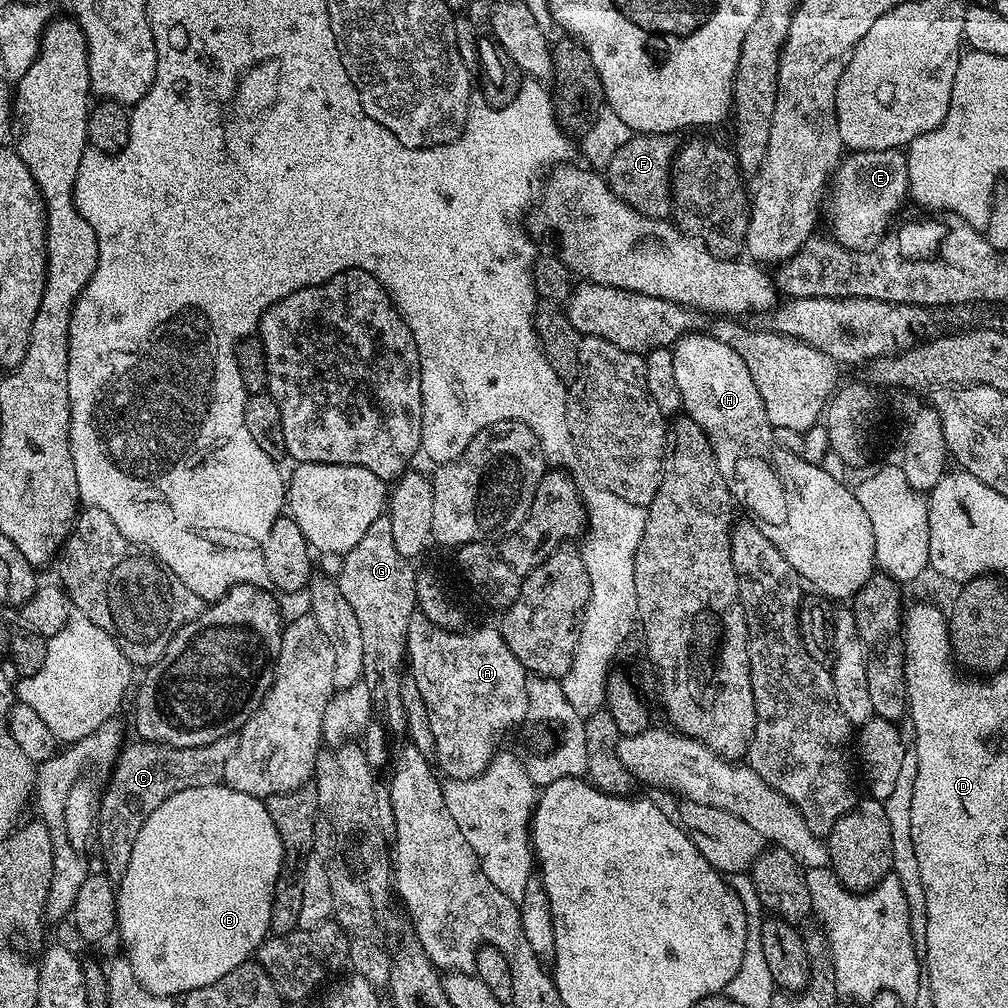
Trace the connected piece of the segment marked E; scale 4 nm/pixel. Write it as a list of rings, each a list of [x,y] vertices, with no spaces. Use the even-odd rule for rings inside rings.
[[[895,148],[849,153],[837,163],[830,176],[830,187],[826,192],[827,231],[842,246],[866,248],[893,227],[892,219],[899,214],[904,199],[909,199],[908,157]]]

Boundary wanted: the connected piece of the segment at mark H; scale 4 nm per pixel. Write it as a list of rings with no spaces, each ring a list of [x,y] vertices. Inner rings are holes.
[[[690,332],[682,337],[678,343],[674,344],[672,349],[674,360],[675,379],[677,381],[678,389],[681,394],[681,409],[693,418],[698,426],[702,427],[706,434],[712,451],[714,452],[715,462],[718,463],[718,470],[722,473],[722,478],[726,481],[726,486],[733,494],[735,499],[742,500],[743,504],[753,513],[750,513],[760,525],[760,529],[770,542],[774,543],[776,549],[782,554],[784,558],[793,566],[796,573],[801,579],[808,583],[810,582],[821,595],[832,598],[851,599],[856,595],[856,592],[865,585],[865,582],[874,574],[876,568],[876,543],[874,542],[874,531],[872,529],[871,521],[857,500],[855,491],[847,483],[834,478],[829,475],[824,469],[823,465],[810,463],[803,456],[792,454],[792,452],[785,450],[774,440],[774,427],[769,422],[769,416],[766,414],[765,403],[762,402],[762,396],[758,392],[758,388],[754,383],[754,378],[750,375],[750,370],[746,367],[746,362],[743,361],[742,356],[738,354],[733,347],[726,346],[724,342],[711,336],[706,332]]]

